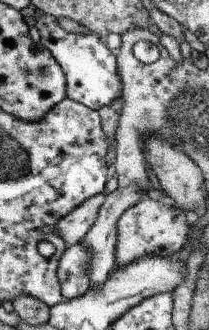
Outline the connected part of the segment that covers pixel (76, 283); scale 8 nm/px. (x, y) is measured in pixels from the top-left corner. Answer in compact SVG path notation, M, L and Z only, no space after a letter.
M82 242L65 248L60 257L57 277L64 301L82 296L89 288L90 254Z

